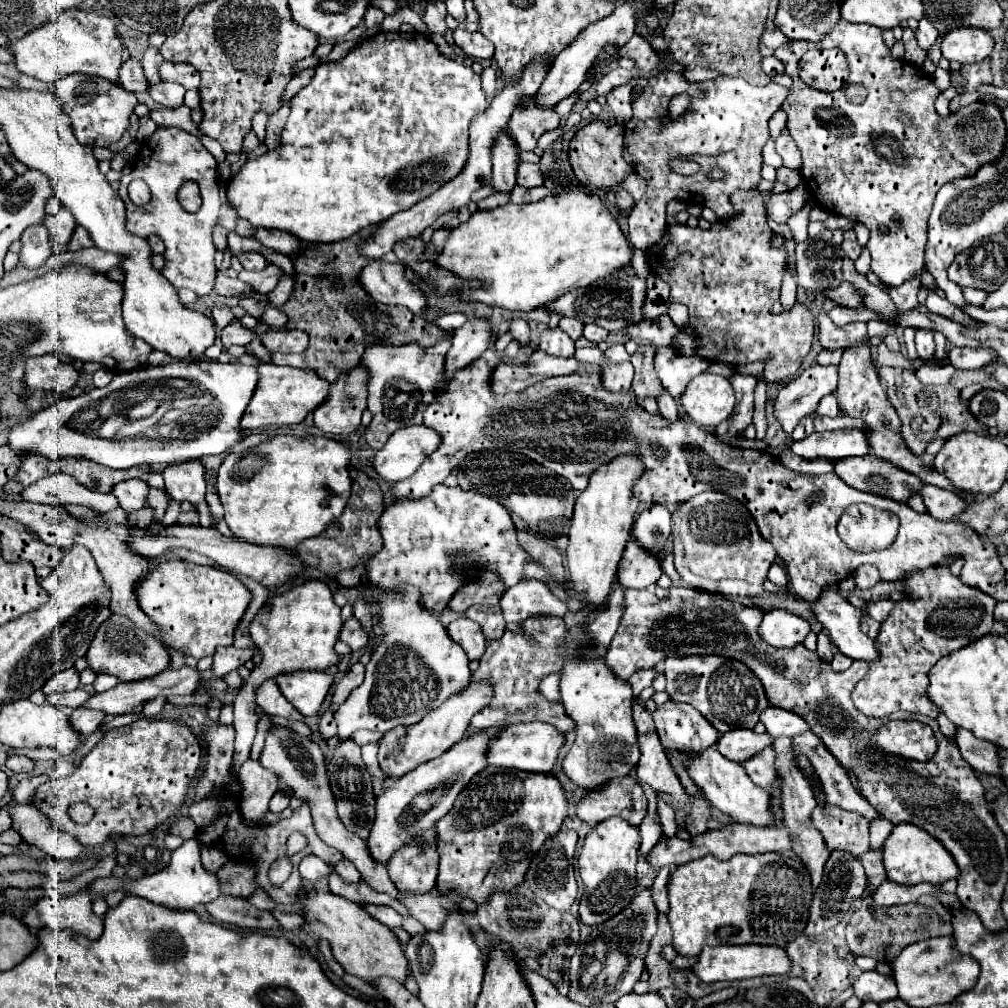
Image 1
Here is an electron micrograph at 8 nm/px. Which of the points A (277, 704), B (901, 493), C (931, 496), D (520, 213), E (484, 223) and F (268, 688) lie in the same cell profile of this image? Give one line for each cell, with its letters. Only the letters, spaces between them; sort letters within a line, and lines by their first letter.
A F
B
C
D E

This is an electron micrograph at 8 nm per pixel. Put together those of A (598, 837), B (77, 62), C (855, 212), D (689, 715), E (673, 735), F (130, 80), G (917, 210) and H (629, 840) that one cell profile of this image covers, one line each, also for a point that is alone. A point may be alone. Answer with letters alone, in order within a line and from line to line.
A H
B
C G
D E
F

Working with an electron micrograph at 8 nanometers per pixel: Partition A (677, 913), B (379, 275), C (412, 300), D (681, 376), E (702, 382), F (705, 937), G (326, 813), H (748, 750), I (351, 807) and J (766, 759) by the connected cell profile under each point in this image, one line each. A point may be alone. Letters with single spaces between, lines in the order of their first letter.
A F
B C
D
E
G
H
I
J

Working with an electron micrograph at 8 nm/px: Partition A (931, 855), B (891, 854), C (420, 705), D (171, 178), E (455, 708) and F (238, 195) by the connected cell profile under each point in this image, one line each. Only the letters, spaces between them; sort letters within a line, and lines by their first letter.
A B
C
D
E
F

